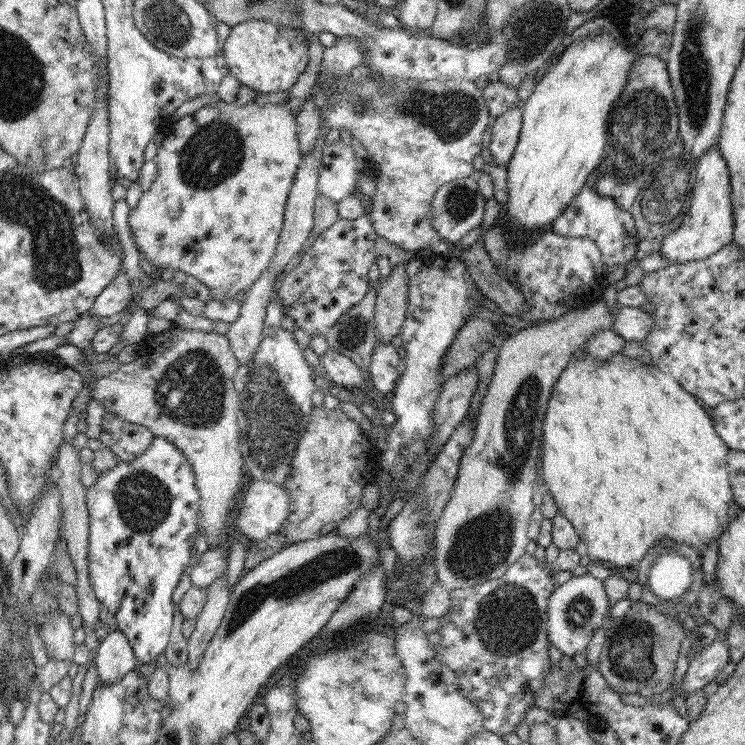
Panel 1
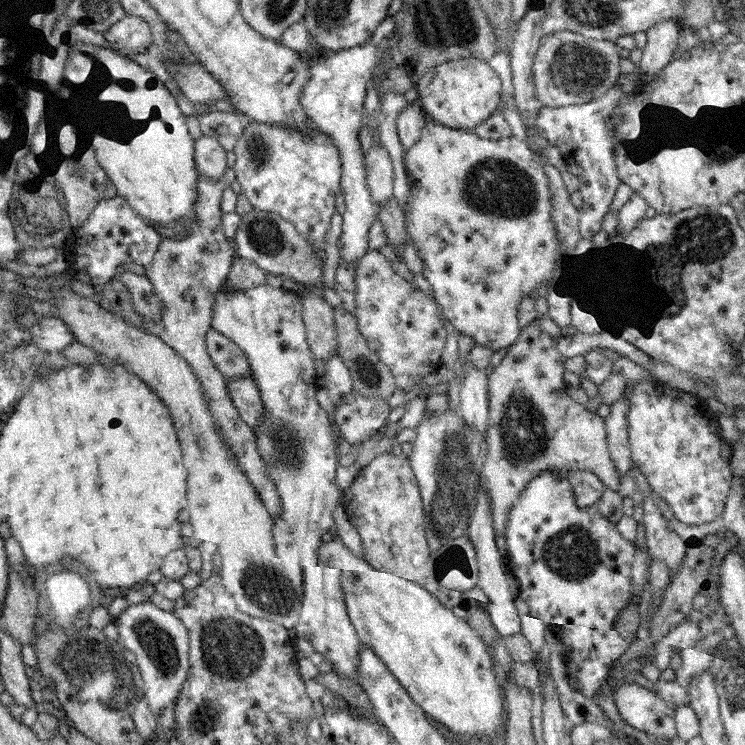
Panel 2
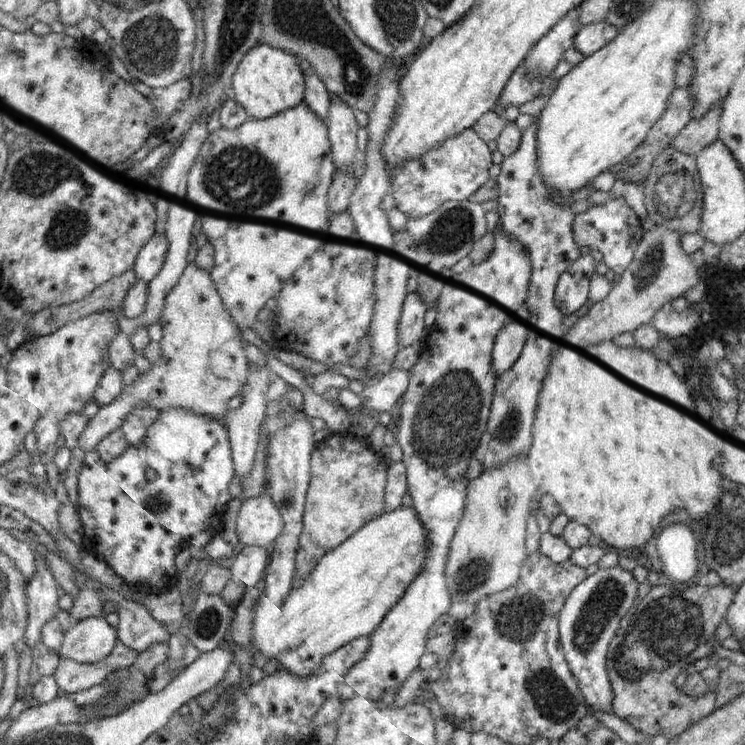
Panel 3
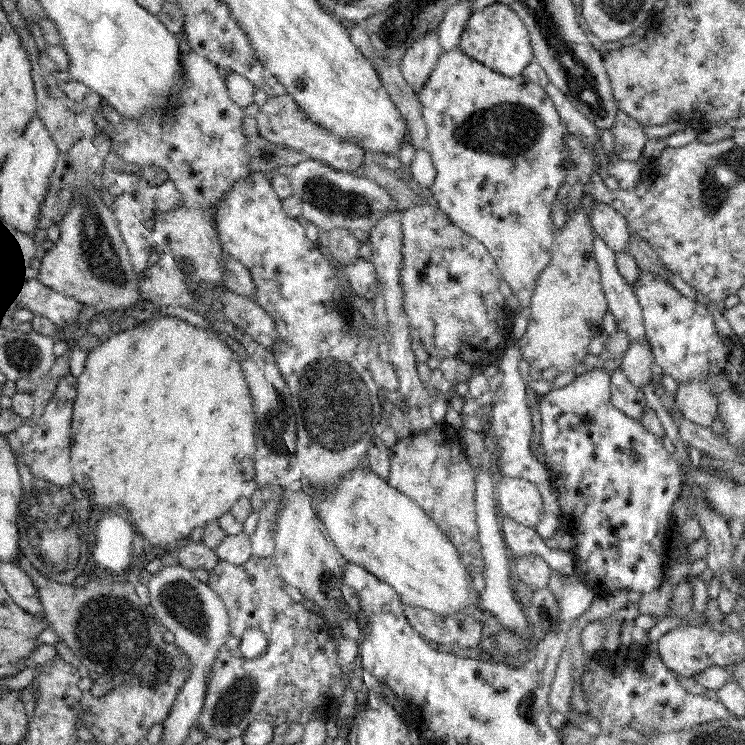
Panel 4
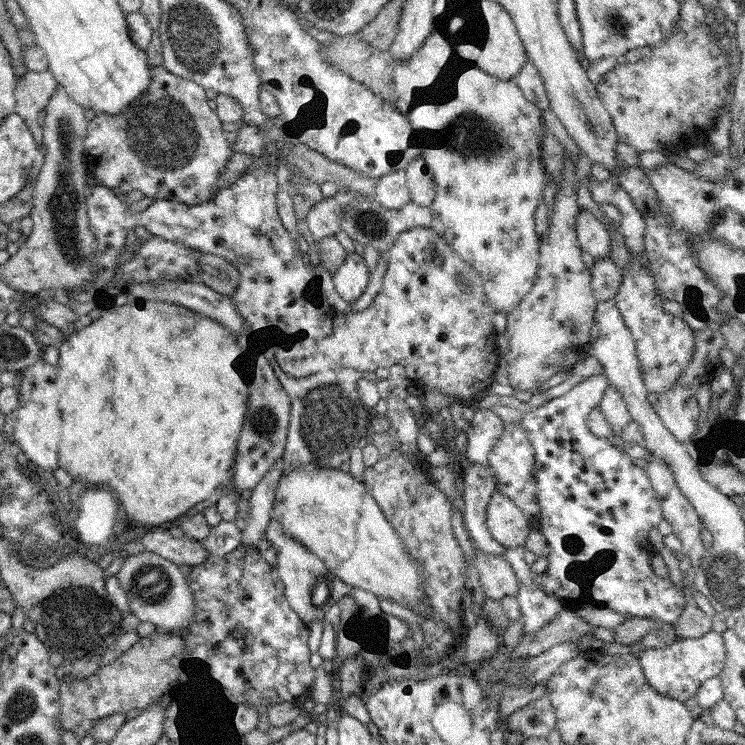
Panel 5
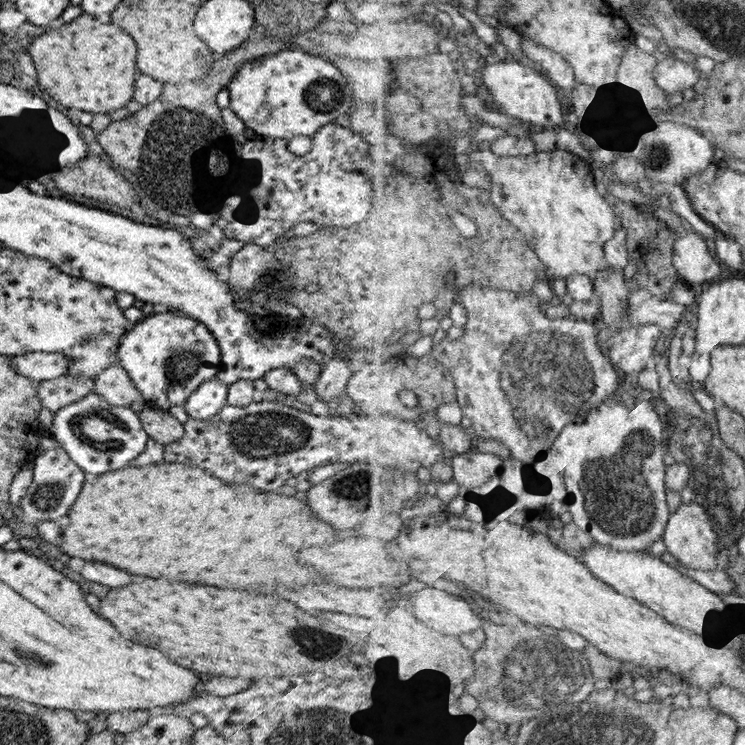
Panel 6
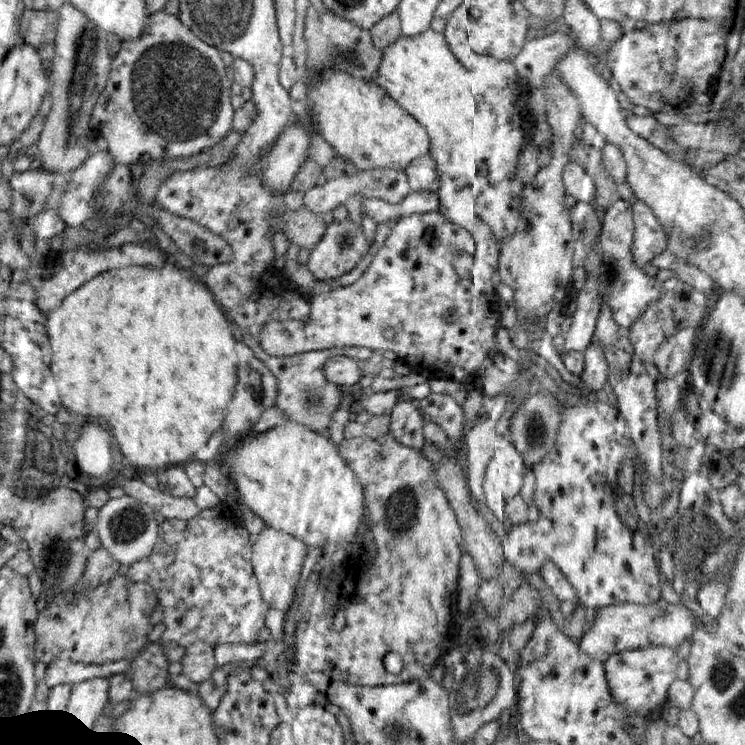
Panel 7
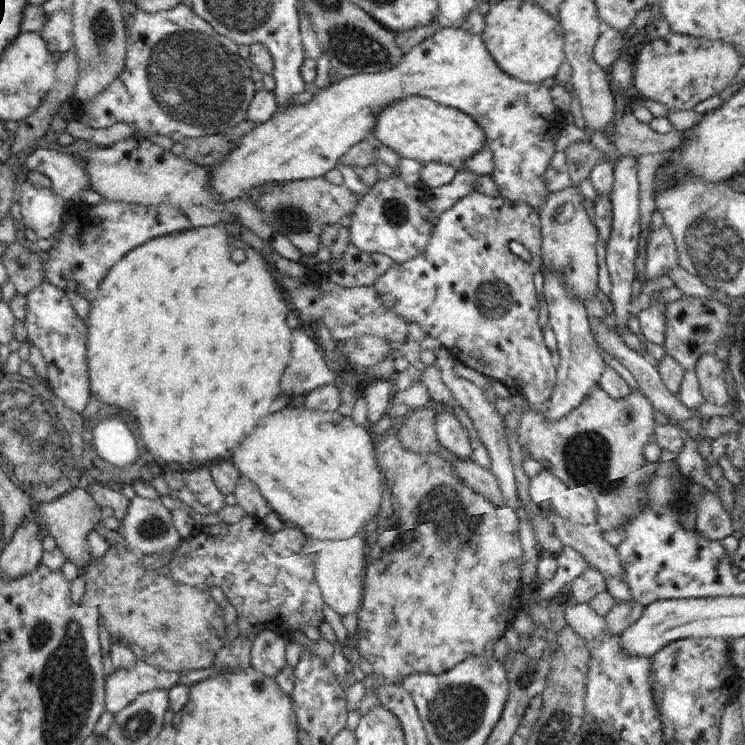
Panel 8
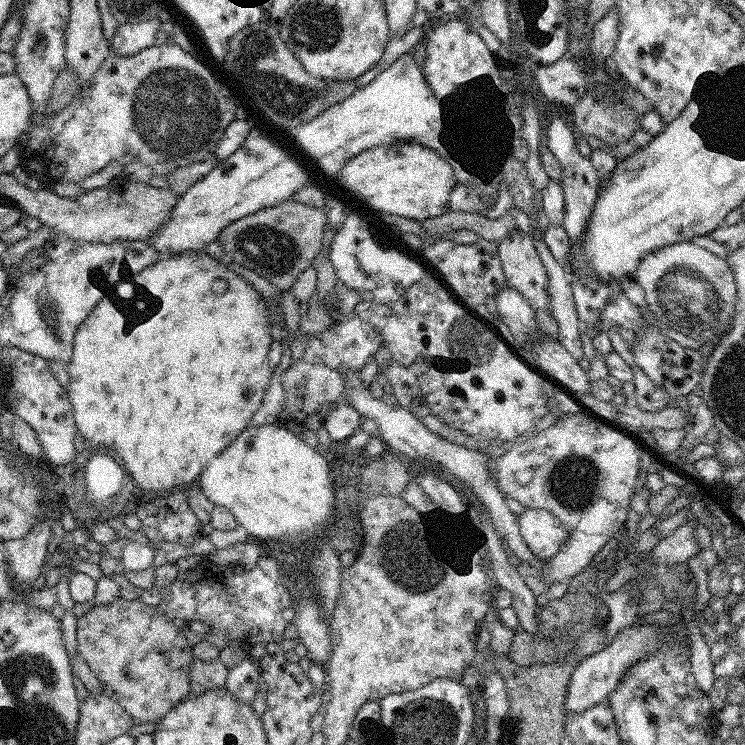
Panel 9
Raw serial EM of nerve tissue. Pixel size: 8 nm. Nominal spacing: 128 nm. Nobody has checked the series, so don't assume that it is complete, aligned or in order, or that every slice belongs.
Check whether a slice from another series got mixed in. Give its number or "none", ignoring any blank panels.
6

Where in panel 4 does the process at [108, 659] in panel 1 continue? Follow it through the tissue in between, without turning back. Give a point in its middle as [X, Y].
[688, 651]

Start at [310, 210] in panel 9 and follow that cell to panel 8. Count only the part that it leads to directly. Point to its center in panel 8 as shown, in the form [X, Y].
[298, 209]

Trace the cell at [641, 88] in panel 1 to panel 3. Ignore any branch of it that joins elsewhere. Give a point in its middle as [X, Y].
[679, 104]

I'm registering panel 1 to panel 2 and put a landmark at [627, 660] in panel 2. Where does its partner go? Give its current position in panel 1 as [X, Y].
[111, 615]

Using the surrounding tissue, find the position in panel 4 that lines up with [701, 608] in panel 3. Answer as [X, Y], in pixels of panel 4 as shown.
[86, 617]

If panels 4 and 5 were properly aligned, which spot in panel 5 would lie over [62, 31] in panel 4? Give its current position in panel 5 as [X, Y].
[57, 60]

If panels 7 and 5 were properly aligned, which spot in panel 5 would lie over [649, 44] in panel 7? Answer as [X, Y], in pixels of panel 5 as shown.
[634, 79]

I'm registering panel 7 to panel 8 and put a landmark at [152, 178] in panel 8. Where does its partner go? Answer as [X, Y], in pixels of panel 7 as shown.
[117, 198]

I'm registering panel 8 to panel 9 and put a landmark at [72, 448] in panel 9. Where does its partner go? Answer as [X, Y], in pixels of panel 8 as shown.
[91, 394]

